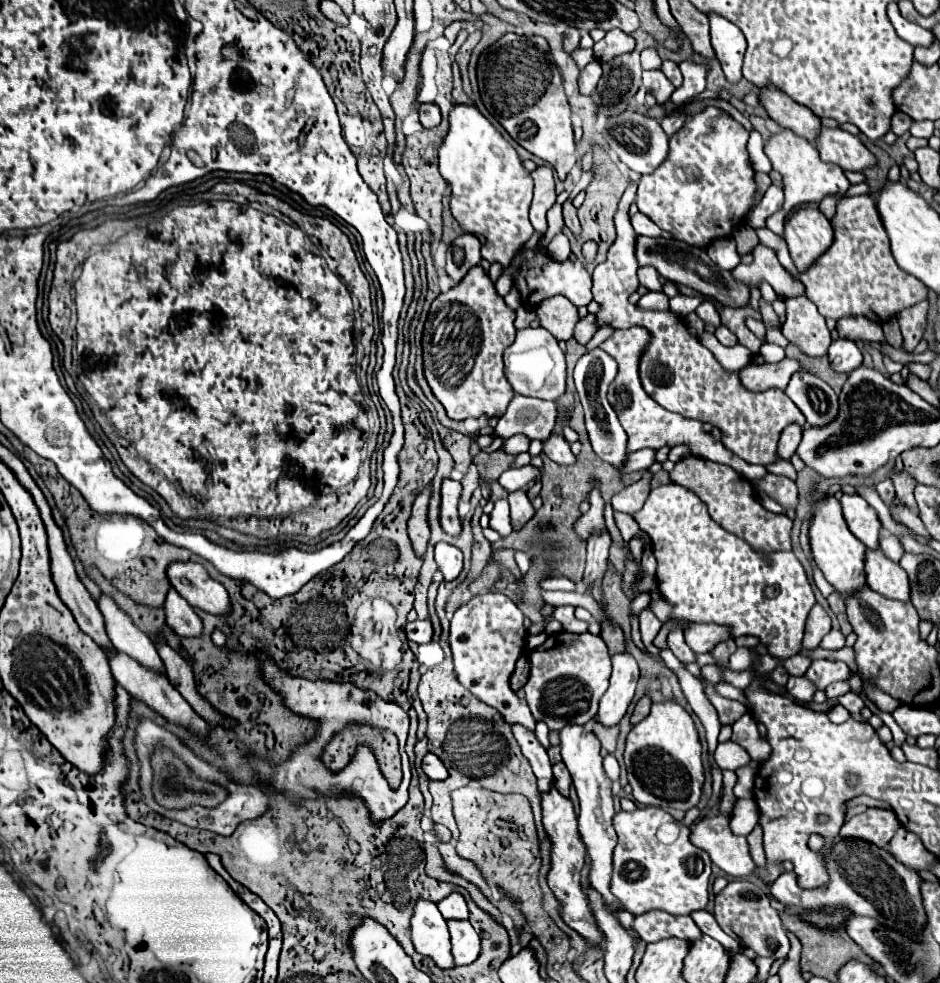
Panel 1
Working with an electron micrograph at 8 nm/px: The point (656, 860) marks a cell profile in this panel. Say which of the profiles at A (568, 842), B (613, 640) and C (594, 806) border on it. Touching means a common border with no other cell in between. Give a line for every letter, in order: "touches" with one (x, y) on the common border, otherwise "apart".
A: apart
B: apart
C: touches (611, 863)

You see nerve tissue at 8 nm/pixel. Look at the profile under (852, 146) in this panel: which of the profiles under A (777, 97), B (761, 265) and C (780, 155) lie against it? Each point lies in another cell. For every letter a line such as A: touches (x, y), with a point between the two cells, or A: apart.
A: touches (819, 134)
B: apart
C: touches (826, 161)

